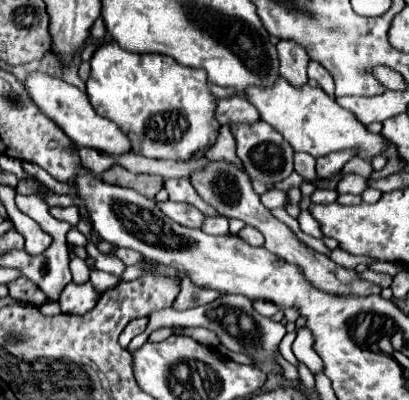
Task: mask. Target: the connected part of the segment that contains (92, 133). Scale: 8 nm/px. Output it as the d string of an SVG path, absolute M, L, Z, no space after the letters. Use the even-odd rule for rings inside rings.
M31 72L31 74L27 74L27 78L23 80L23 86L25 86L25 92L27 92L29 100L47 118L51 118L71 138L71 142L77 144L77 148L87 146L87 148L95 148L95 150L107 152L107 154L129 152L129 142L125 140L125 136L117 128L117 124L113 124L111 120L105 120L103 116L97 116L97 112L89 104L87 94L81 92L79 88L63 82L61 78L43 74L43 72ZM79 140L83 140L83 142L79 142Z

